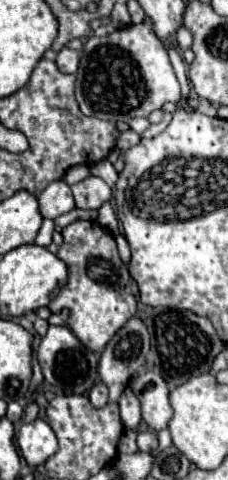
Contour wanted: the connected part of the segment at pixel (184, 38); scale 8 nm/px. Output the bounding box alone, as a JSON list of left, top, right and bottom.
[174,27,192,49]

